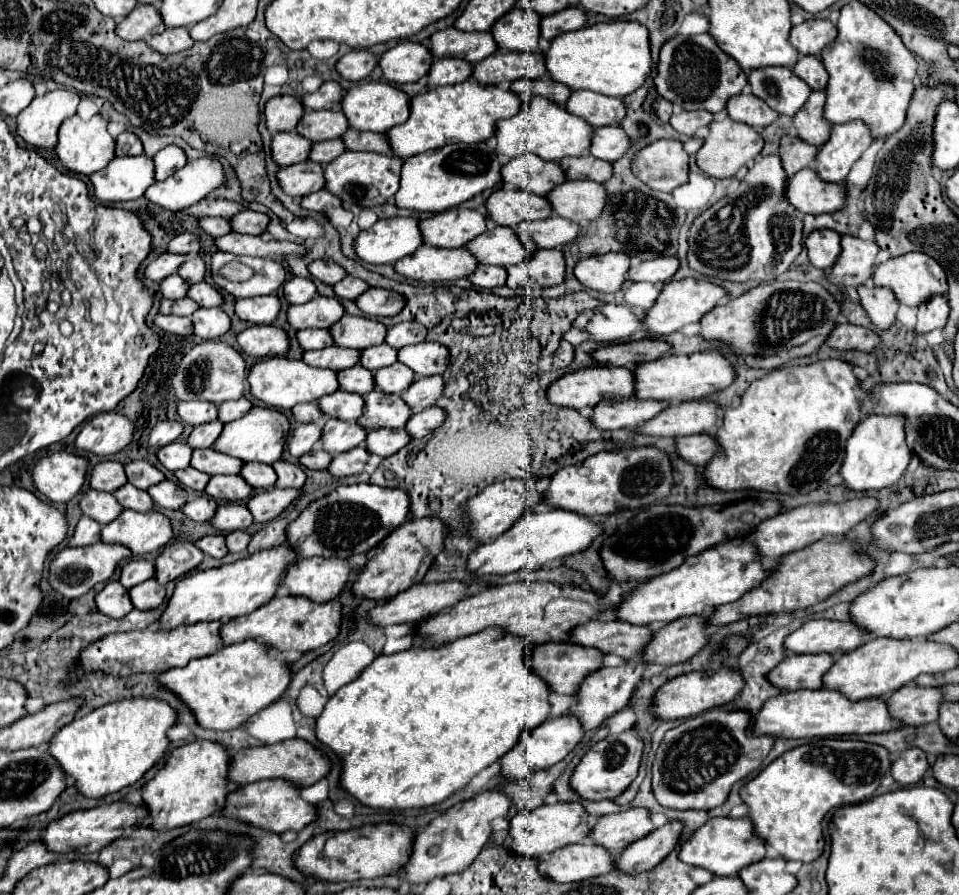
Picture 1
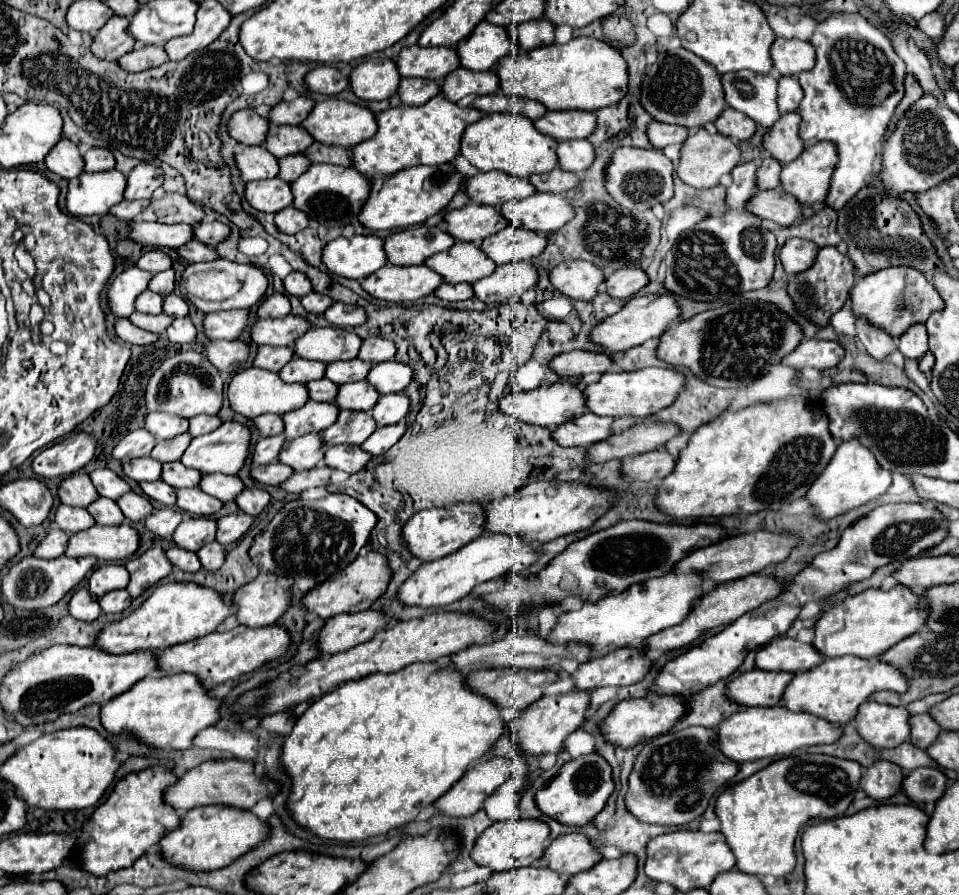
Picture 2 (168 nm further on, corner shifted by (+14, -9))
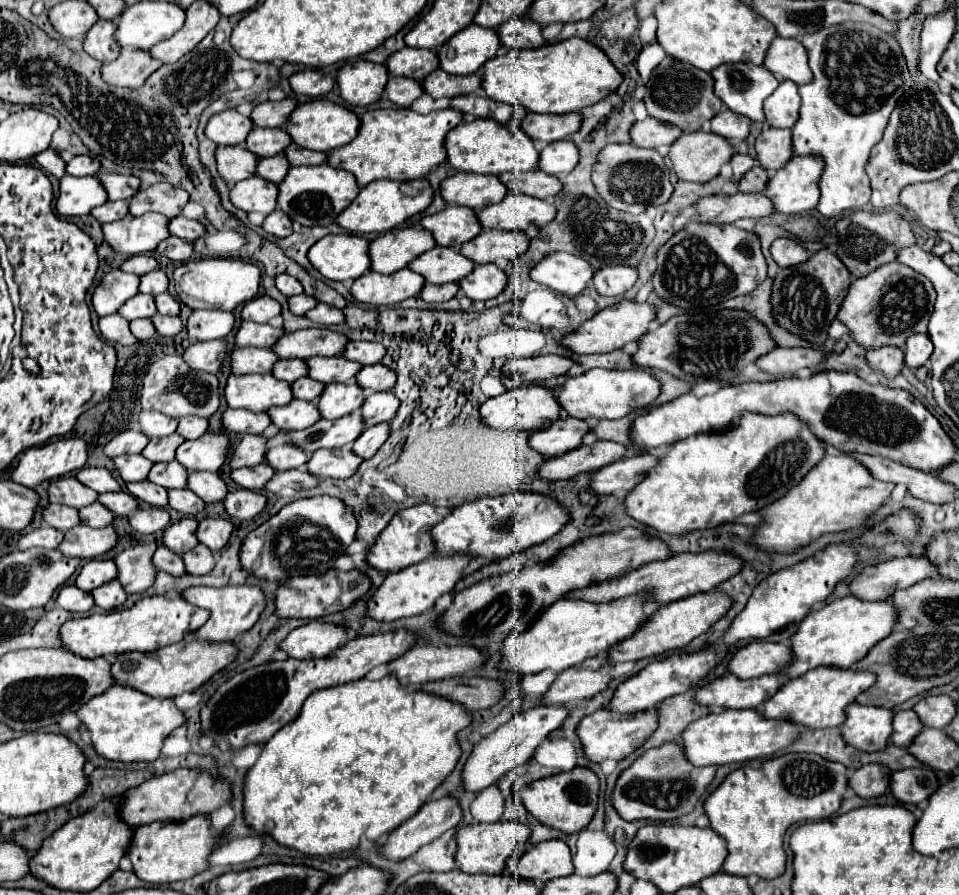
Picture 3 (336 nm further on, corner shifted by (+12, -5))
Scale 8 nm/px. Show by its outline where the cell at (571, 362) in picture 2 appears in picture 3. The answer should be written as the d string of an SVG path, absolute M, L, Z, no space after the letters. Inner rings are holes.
M532 356L532 358L514 358L508 364L508 370L514 374L522 376L526 382L536 382L536 380L548 380L566 374L576 362L572 358L564 356Z

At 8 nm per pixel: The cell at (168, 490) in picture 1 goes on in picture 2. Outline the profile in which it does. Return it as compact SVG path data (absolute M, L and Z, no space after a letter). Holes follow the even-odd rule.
M126 492L122 498L116 500L116 504L124 512L126 520L130 520L130 522L140 522L148 514L152 514L150 500L142 494L136 494L136 492Z

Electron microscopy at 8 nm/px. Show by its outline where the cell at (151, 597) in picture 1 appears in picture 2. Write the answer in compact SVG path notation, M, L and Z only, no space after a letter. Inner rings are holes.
M112 590L112 592L106 592L100 598L100 606L102 606L102 612L122 614L124 610L130 608L130 594L128 594L128 590Z

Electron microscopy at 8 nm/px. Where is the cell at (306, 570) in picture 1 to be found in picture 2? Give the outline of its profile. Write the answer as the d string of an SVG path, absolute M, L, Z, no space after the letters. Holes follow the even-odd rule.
M260 574L252 584L238 588L232 594L232 604L236 606L236 620L248 628L272 626L286 612L290 604L288 588L276 586L274 574Z

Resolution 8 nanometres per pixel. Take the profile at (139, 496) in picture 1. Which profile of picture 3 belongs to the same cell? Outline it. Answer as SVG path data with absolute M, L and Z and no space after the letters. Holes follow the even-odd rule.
M94 502L90 506L84 506L80 508L80 520L82 524L86 526L92 526L92 528L102 528L102 526L108 526L114 522L114 514L100 502Z

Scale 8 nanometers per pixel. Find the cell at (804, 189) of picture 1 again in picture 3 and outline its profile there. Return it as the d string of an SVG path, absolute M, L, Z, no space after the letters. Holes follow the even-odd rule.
M748 192L748 194L716 194L706 196L696 204L696 218L698 222L726 222L732 224L740 218L762 218L774 212L774 204L762 192Z

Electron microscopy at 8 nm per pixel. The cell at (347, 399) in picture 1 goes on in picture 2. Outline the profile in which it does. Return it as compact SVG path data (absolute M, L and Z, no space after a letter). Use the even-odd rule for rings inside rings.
M308 400L302 408L282 414L284 436L286 436L286 440L292 440L292 438L298 438L304 434L322 432L324 428L328 428L330 424L336 422L338 412L340 410L336 404Z

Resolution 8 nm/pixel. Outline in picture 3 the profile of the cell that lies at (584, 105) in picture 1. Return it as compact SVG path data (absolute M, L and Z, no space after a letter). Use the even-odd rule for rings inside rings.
M528 112L524 118L514 118L512 122L508 122L510 128L526 132L530 138L534 138L536 149L541 152L545 146L554 142L554 140L562 140L570 134L574 134L582 124L582 116L580 114L534 114Z

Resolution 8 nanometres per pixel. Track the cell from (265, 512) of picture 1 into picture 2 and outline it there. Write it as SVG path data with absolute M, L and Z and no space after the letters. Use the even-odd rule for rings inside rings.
M244 512L218 518L216 520L216 542L220 542L222 546L234 544L250 528L252 522L254 522L254 518Z

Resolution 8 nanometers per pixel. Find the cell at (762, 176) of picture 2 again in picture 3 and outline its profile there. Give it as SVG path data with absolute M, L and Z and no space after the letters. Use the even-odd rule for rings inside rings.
M754 166L746 176L740 180L740 192L764 192L768 184L768 172L762 166Z

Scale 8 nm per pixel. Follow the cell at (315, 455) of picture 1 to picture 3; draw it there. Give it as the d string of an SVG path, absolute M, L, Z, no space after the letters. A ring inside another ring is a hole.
M262 462L258 466L252 466L252 468L238 468L232 472L232 480L246 488L246 490L264 490L266 482L276 474L276 470L268 464L268 462Z

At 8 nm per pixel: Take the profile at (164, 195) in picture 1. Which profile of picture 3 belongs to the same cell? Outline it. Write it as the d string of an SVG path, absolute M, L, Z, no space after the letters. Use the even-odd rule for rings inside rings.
M110 200L110 202L106 202L106 204L92 210L92 216L98 218L98 222L102 222L102 224L120 220L126 214L128 214L128 202L126 200L116 200L116 202Z

